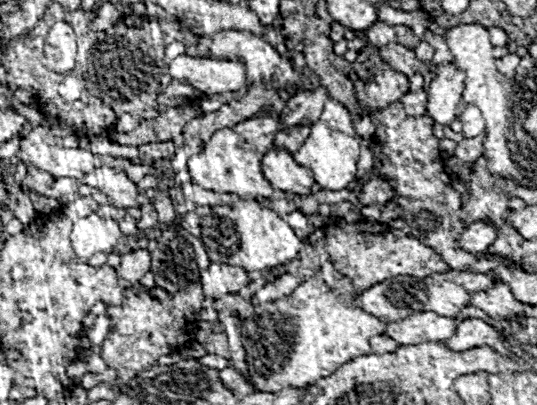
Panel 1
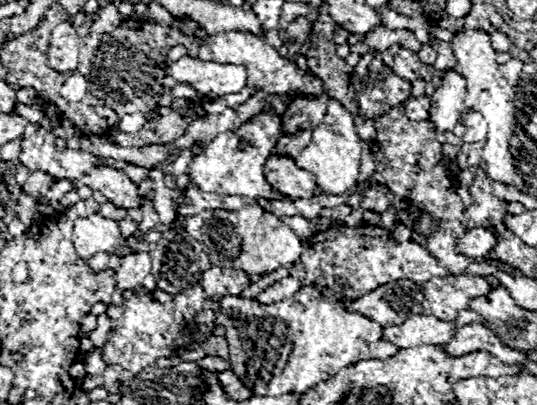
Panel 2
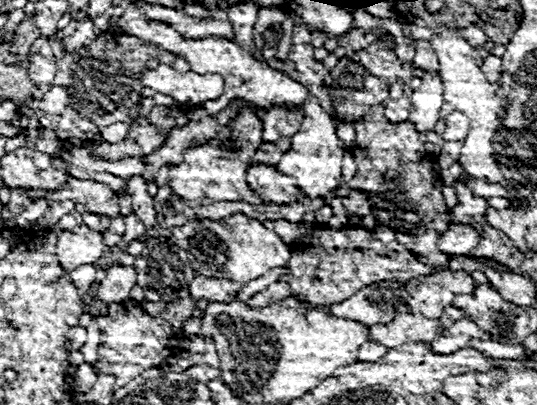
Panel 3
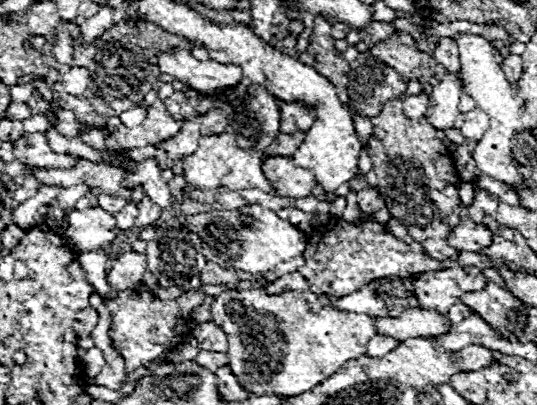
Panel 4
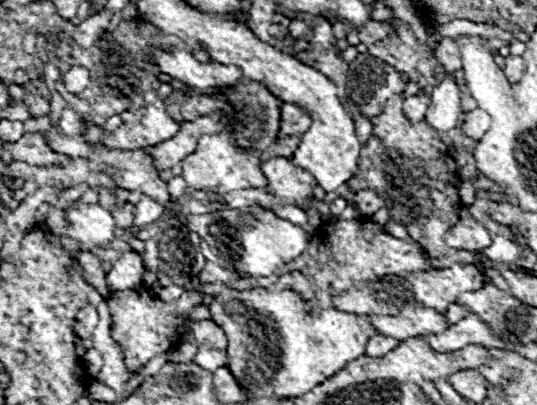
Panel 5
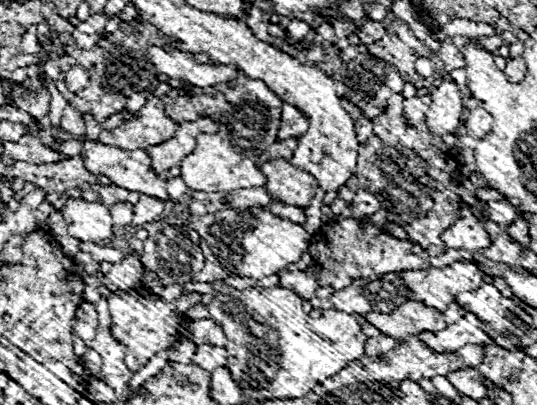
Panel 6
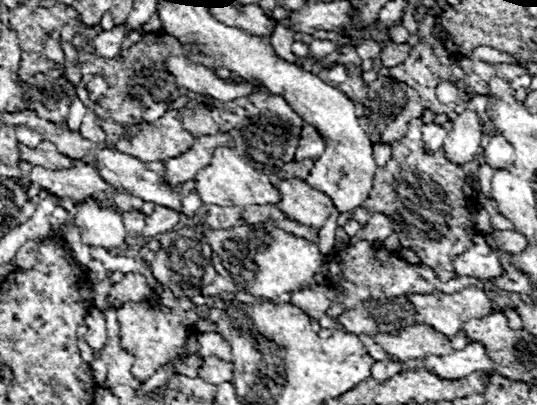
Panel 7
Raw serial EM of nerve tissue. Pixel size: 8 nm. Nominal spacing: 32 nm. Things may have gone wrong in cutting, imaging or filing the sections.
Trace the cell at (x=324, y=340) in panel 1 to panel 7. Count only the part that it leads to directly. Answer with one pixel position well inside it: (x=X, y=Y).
(x=282, y=371)

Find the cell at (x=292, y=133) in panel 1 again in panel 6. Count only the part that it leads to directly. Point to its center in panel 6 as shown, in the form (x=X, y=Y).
(x=282, y=149)

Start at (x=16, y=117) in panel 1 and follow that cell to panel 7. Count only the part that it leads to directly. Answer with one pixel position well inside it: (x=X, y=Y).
(x=31, y=139)

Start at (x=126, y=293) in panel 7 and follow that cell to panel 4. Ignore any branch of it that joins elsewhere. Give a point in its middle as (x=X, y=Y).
(x=129, y=271)

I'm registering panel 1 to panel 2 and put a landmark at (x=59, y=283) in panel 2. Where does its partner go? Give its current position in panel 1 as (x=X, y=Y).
(x=58, y=282)

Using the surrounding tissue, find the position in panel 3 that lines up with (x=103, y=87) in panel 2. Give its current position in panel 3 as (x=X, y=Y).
(x=82, y=100)

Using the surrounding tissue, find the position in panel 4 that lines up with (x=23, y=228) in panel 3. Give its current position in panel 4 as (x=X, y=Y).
(x=37, y=210)

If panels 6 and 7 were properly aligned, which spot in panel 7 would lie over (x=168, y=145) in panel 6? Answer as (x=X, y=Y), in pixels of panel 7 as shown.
(x=186, y=158)

